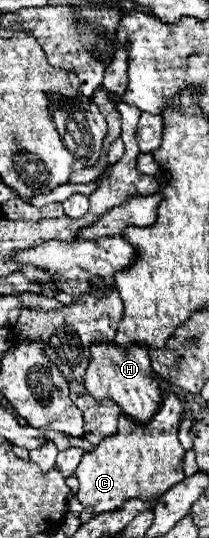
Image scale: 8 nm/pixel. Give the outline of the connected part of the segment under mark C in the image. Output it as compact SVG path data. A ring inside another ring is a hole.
M162 391L160 409L148 423L132 421L128 415L118 417L118 431L112 437L104 437L94 451L84 453L76 475L80 489L76 497L84 507L92 507L96 513L114 511L130 497L158 499L164 491L184 479L182 465L186 449L178 441L178 429L184 419L184 401L174 391Z

